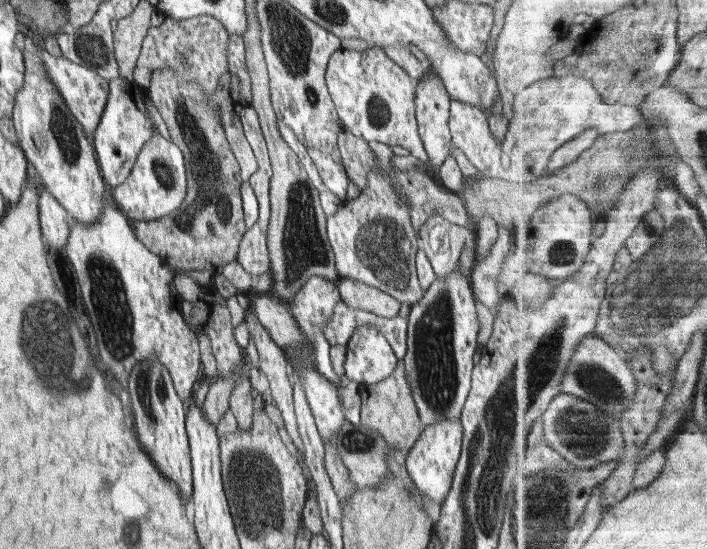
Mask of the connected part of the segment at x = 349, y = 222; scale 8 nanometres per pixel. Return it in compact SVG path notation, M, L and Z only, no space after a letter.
M370 140L368 147L378 166L369 170L366 189L350 202L342 200L338 210L327 218L327 237L334 251L337 273L340 278L363 282L400 302L414 305L426 293L420 286L415 265L420 238L410 221L410 205L394 191L394 177L391 176L394 152L388 144L376 140Z

